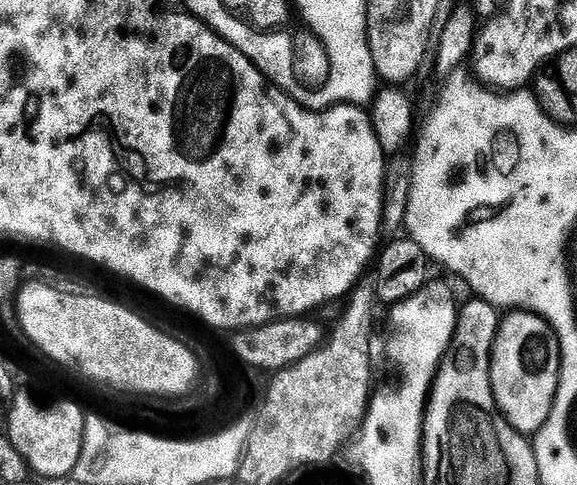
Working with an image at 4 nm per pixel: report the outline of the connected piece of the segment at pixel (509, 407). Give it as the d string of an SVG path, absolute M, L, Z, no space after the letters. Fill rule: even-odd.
M509 312L500 319L490 360L494 400L504 421L524 436L536 435L549 414L561 379L561 343L545 319L528 312Z

